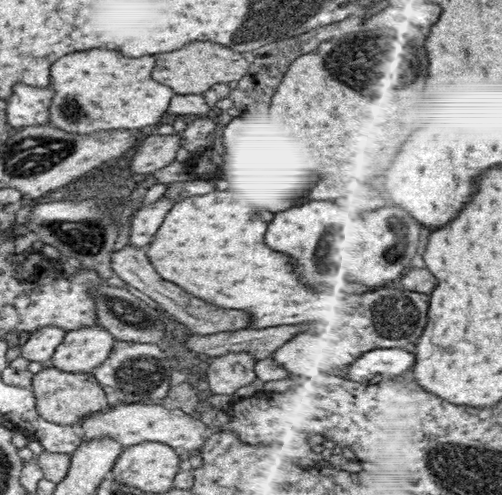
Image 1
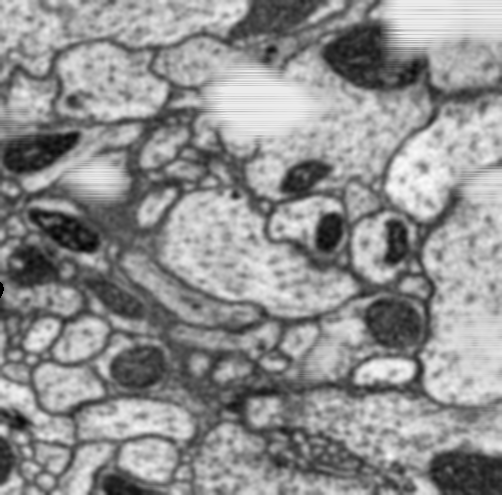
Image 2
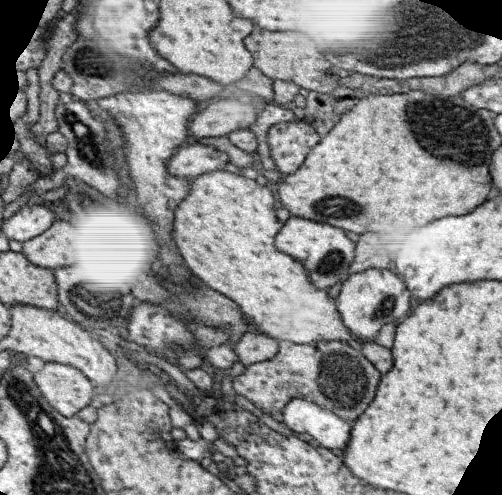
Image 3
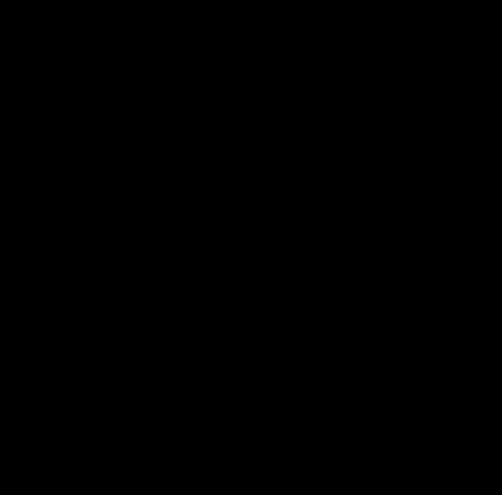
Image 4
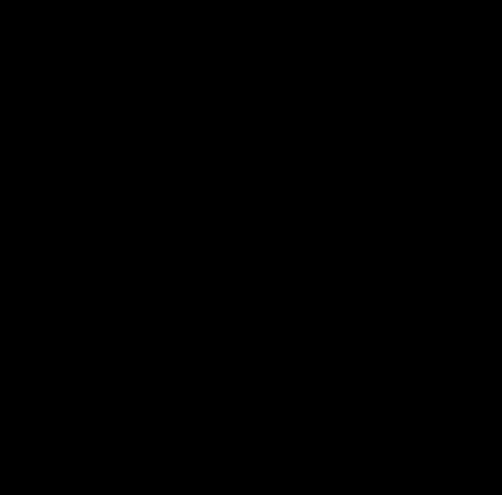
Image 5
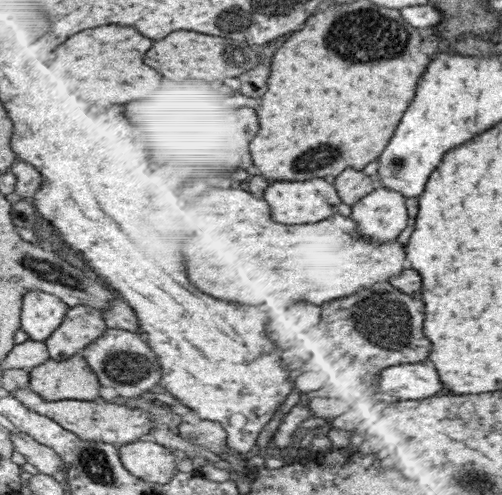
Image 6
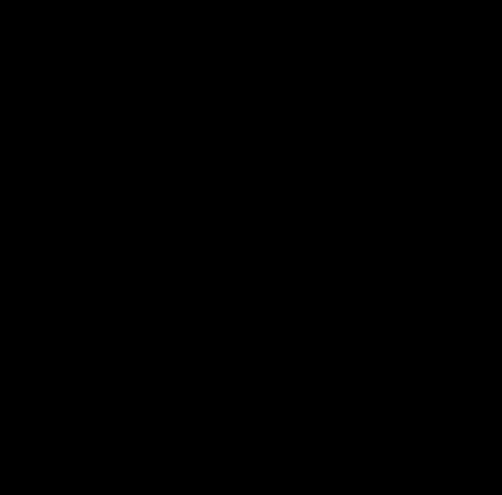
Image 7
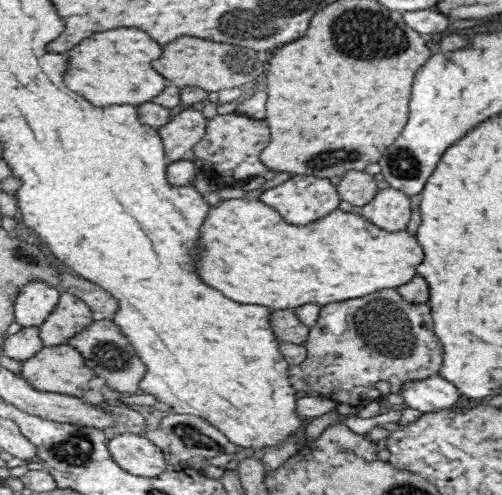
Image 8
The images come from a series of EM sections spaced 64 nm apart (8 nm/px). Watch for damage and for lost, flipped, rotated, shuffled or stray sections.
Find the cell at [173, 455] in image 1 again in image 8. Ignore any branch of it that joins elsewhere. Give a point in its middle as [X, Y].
[133, 453]

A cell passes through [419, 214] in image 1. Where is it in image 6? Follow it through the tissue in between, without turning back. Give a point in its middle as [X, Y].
[458, 97]

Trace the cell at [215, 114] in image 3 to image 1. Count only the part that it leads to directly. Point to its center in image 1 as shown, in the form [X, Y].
[156, 153]

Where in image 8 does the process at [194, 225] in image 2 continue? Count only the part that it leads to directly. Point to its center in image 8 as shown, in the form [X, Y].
[247, 251]

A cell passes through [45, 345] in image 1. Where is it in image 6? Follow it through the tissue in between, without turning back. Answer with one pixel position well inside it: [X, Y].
[41, 314]

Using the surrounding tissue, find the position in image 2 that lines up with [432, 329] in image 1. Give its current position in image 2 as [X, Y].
[431, 335]

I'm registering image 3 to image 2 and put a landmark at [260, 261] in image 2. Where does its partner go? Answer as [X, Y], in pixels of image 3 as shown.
[253, 264]

